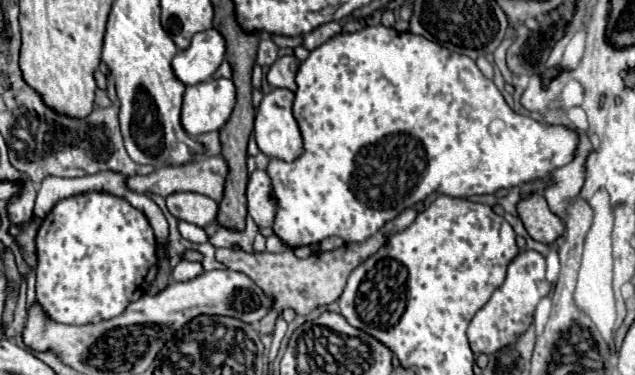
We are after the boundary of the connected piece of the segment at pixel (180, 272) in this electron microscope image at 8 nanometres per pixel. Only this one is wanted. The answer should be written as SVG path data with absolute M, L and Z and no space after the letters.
M182 261L172 271L172 276L177 281L187 281L202 274L204 269L200 262Z

